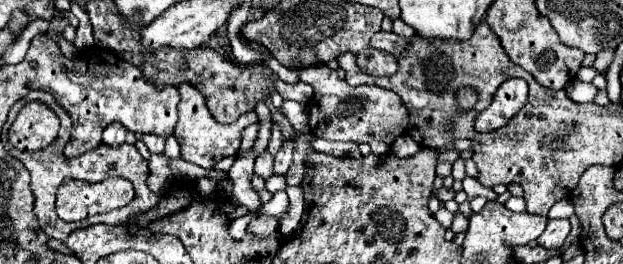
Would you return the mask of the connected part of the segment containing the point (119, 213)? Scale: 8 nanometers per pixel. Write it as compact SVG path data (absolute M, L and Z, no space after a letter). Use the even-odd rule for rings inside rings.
M65 140L55 142L53 144L53 158L19 158L23 162L23 166L29 170L31 174L31 192L35 196L35 216L39 220L39 226L43 228L43 232L49 238L57 238L57 240L65 240L69 236L69 232L77 230L77 228L87 228L91 224L125 224L127 218L133 212L139 210L149 210L151 206L155 206L159 202L159 194L151 192L147 186L147 178L149 178L149 166L147 160L139 154L139 150L133 144L121 144L119 148L107 148L107 144L99 144L97 148L93 148L91 152L85 152L77 158L65 158L63 154L63 146ZM111 176L123 176L127 180L133 182L135 188L135 198L131 200L131 204L127 204L127 208L117 208L111 212L101 214L99 218L85 218L79 222L65 222L57 216L55 212L55 192L57 186L65 180L65 178L79 178L79 180L105 180Z

